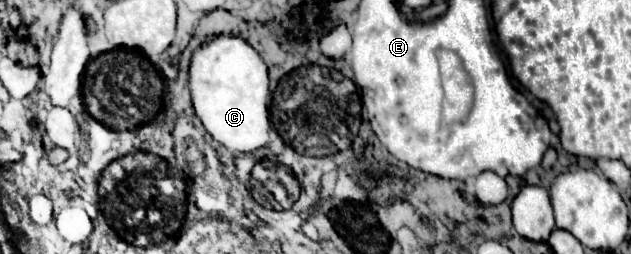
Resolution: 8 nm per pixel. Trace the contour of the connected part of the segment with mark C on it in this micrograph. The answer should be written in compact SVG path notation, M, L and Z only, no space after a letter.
M222 34L216 36L214 40L202 42L192 54L188 76L190 76L190 94L196 116L200 118L200 122L216 142L230 148L232 152L252 152L266 146L270 132L268 102L272 98L268 88L268 66L246 40L234 34Z

